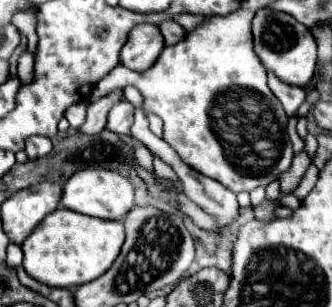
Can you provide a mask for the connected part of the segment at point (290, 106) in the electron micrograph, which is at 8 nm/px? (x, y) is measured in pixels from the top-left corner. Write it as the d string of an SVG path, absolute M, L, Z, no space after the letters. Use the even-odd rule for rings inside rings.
M269 72L269 88L271 88L271 92L279 98L279 102L283 104L283 108L285 108L285 112L287 112L289 116L295 116L297 108L301 106L301 102L303 102L305 96L307 96L305 90L293 88L293 86L289 86L289 84L283 84L283 82L277 80L277 76L273 76L271 72Z

